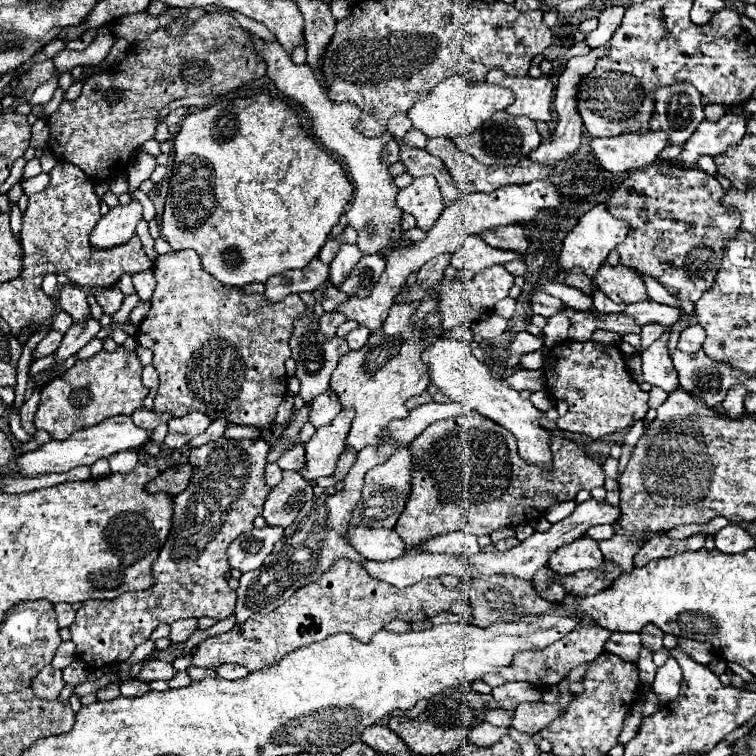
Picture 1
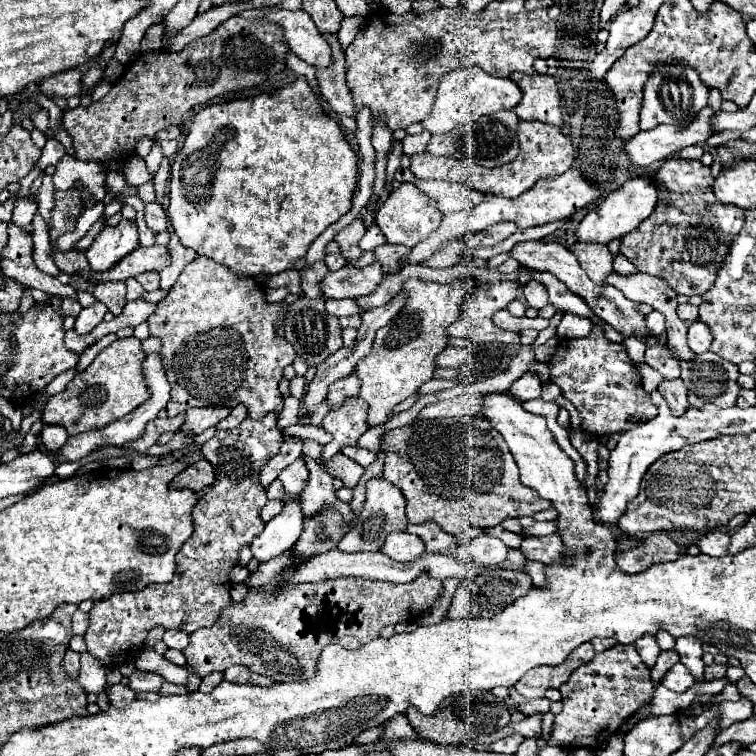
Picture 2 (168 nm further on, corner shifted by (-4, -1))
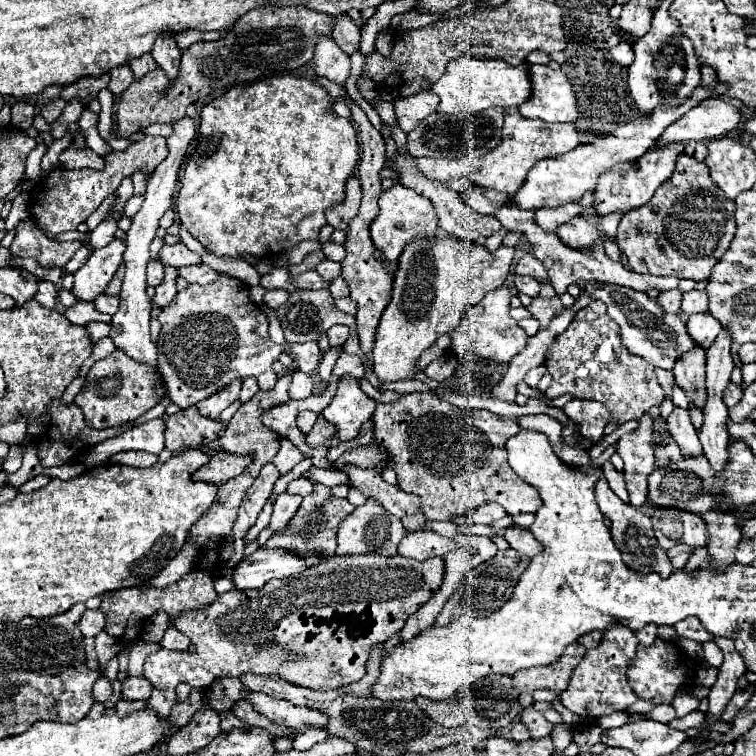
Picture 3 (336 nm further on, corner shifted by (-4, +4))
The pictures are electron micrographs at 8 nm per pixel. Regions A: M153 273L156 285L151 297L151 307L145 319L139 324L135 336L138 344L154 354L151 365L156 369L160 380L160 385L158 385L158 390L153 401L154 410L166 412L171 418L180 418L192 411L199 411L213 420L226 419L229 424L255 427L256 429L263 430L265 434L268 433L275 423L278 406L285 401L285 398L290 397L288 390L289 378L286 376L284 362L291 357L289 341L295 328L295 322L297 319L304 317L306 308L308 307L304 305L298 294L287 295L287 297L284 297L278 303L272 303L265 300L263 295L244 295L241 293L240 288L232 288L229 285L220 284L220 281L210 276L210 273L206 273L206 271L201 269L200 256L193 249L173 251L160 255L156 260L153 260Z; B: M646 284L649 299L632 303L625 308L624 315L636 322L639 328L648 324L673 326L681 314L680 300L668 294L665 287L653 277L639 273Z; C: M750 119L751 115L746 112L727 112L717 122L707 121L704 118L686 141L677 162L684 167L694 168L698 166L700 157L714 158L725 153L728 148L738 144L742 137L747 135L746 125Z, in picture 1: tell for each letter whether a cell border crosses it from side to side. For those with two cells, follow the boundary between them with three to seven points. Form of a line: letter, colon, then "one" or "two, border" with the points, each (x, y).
A: one
B: two, border (649, 299), (651, 298), (680, 309)
C: one

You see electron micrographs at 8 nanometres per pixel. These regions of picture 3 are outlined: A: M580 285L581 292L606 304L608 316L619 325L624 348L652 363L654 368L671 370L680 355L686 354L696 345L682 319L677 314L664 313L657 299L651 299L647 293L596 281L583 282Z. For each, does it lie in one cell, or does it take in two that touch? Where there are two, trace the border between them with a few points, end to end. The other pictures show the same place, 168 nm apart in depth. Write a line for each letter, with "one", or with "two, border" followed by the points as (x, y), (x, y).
A: one

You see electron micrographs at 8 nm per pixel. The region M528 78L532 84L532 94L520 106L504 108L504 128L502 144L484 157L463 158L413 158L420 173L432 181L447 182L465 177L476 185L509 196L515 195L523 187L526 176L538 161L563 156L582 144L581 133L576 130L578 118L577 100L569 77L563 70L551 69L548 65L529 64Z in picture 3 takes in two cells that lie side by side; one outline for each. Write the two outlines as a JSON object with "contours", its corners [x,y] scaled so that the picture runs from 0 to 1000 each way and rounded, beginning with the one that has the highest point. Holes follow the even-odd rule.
{"contours":[[[[700,85],[698,103],[704,111],[704,124],[697,134],[684,140],[685,148],[700,157],[717,157],[725,163],[762,161],[765,156],[763,132],[753,102],[745,93],[729,91],[725,86]]],[[[679,140],[667,143],[664,190],[640,208],[549,208],[546,212],[550,222],[567,238],[591,241],[615,234],[627,239],[630,245],[677,259],[692,247],[698,228],[710,218],[712,213],[755,201],[771,188],[770,184],[765,185],[765,181],[769,181],[769,176],[762,172],[761,161],[725,163],[717,157],[700,157],[685,148],[684,140]]]]}

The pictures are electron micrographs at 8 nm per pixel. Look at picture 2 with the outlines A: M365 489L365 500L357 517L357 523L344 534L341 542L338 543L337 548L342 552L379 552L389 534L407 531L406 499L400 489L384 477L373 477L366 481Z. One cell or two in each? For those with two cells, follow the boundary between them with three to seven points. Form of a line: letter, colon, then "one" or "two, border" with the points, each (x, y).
A: one

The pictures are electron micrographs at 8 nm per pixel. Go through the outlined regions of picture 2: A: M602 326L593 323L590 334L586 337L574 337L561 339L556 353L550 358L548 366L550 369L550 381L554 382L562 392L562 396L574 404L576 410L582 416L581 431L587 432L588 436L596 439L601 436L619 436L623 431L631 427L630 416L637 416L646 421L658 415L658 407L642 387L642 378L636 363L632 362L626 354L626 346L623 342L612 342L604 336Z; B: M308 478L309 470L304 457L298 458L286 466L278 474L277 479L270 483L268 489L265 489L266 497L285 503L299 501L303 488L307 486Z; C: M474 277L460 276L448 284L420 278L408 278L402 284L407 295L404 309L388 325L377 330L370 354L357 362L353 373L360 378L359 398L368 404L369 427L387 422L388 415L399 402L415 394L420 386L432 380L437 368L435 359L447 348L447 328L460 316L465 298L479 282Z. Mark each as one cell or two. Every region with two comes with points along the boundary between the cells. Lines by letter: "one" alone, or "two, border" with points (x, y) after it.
A: one
B: two, border (277, 478), (286, 494), (284, 501)
C: one

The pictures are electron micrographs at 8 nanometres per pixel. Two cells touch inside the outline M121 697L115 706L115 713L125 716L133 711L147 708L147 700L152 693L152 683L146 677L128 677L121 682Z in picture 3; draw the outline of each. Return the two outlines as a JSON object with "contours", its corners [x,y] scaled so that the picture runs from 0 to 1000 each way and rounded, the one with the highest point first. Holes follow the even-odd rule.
{"contours":[[[[169,896],[160,902],[161,914],[160,921],[163,925],[175,926],[189,926],[198,923],[198,918],[201,917],[201,903],[193,898],[193,896]]],[[[163,921],[156,925],[156,929],[152,934],[152,943],[157,947],[165,947],[165,944],[172,944],[176,940],[194,937],[194,926],[175,926],[163,925]]]]}

